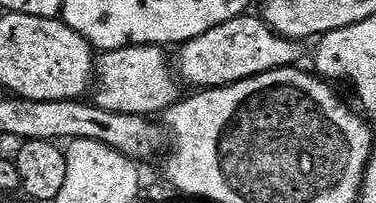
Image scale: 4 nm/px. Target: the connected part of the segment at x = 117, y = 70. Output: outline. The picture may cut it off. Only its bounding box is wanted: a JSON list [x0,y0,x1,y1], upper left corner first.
[93,44,180,118]

